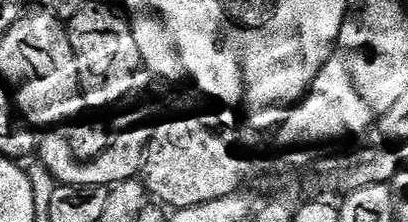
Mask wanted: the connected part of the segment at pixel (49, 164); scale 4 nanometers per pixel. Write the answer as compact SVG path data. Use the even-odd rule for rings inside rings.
M143 124L133 126L130 130L123 130L113 135L110 147L91 162L78 162L70 151L69 137L58 135L58 132L46 132L37 139L36 158L40 165L47 170L59 186L112 187L124 180L138 178L142 172L144 156L148 148L151 127Z

